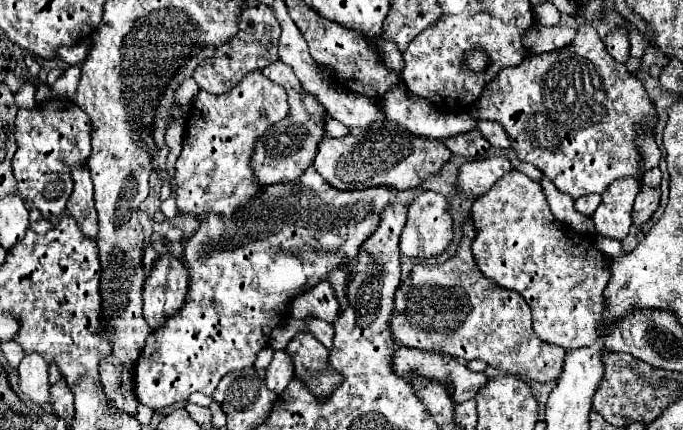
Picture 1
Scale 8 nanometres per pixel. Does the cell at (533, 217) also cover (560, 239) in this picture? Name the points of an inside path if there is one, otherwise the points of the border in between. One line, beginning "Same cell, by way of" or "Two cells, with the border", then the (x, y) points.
Same cell, by way of (543, 231)

